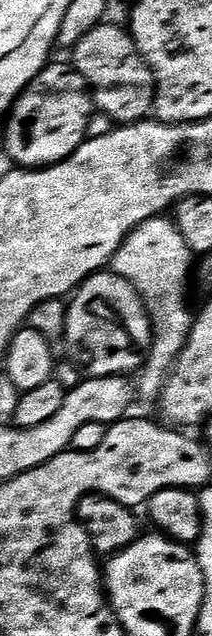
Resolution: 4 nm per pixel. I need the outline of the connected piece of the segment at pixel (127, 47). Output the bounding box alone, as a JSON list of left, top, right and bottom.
[73,21,155,125]

